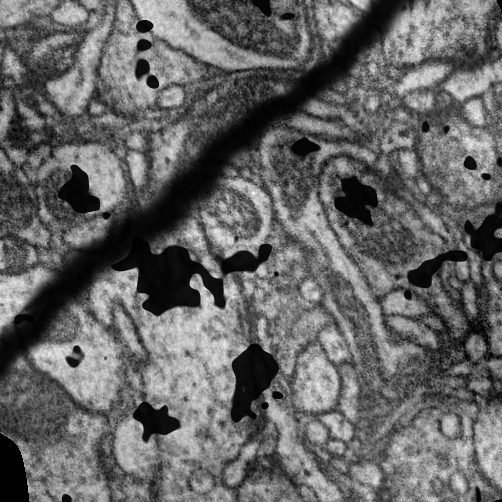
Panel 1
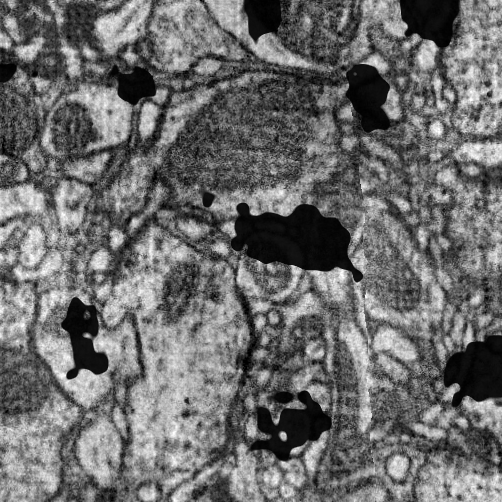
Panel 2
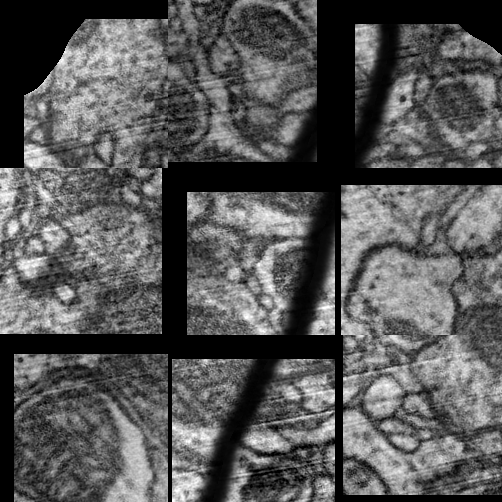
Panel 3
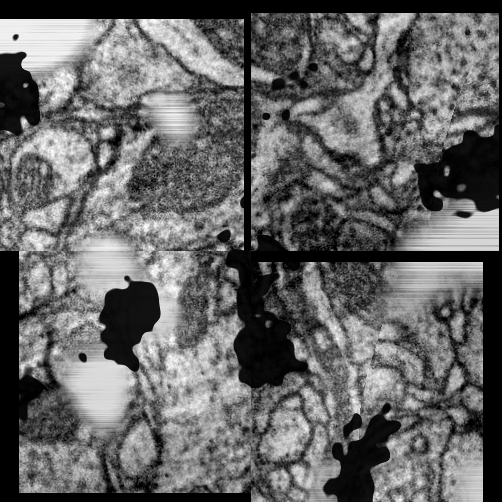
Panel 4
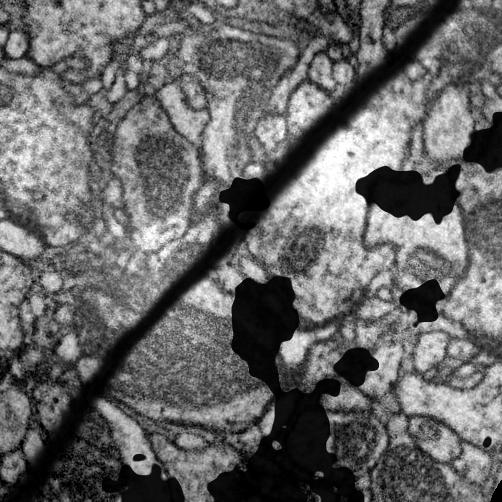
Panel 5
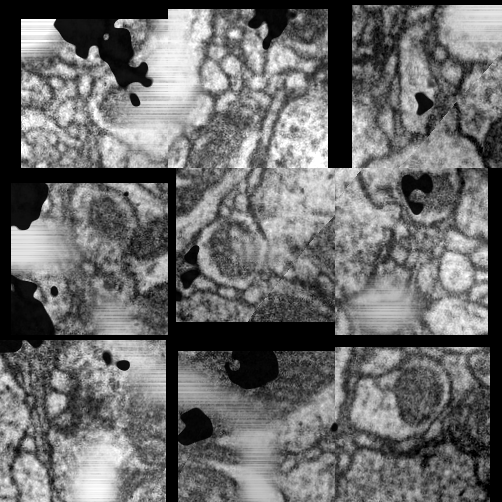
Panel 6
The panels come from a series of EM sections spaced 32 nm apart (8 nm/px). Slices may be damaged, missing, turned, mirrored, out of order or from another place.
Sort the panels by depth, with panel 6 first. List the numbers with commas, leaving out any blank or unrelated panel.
6, 3, 5, 2, 1, 4

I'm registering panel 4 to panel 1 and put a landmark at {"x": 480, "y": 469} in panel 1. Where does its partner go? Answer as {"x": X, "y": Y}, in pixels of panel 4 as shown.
{"x": 445, "y": 491}

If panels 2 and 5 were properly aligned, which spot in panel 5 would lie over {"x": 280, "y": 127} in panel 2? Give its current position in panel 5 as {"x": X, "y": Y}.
{"x": 151, "y": 355}

